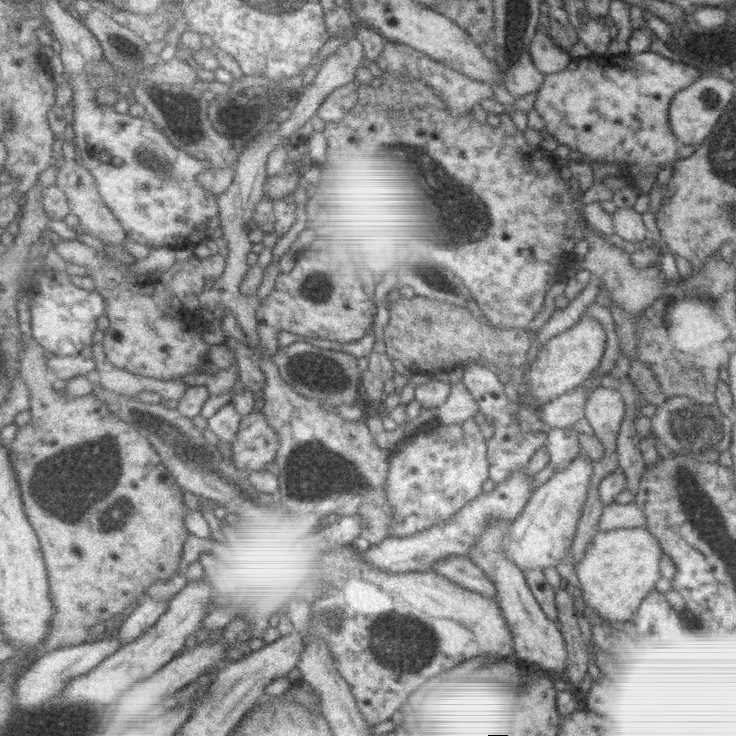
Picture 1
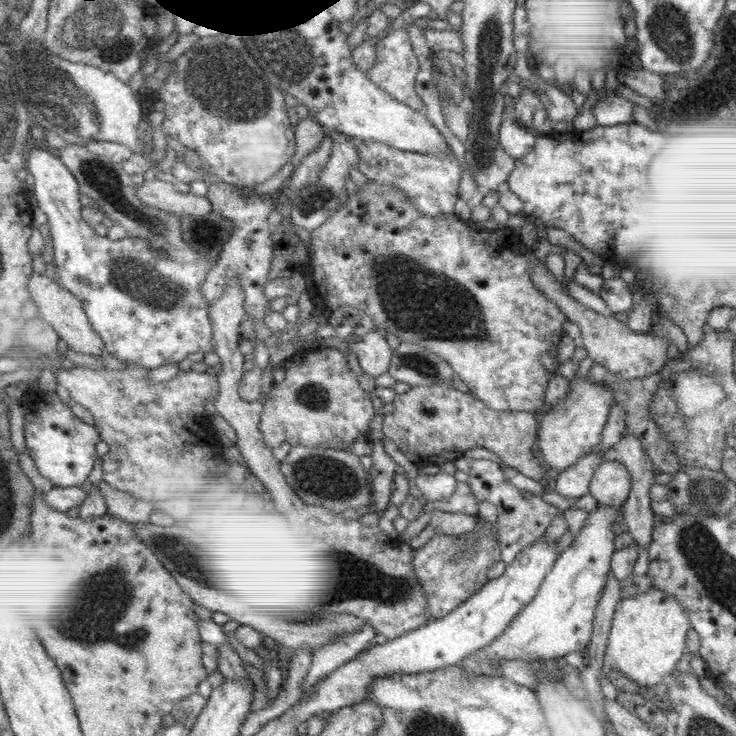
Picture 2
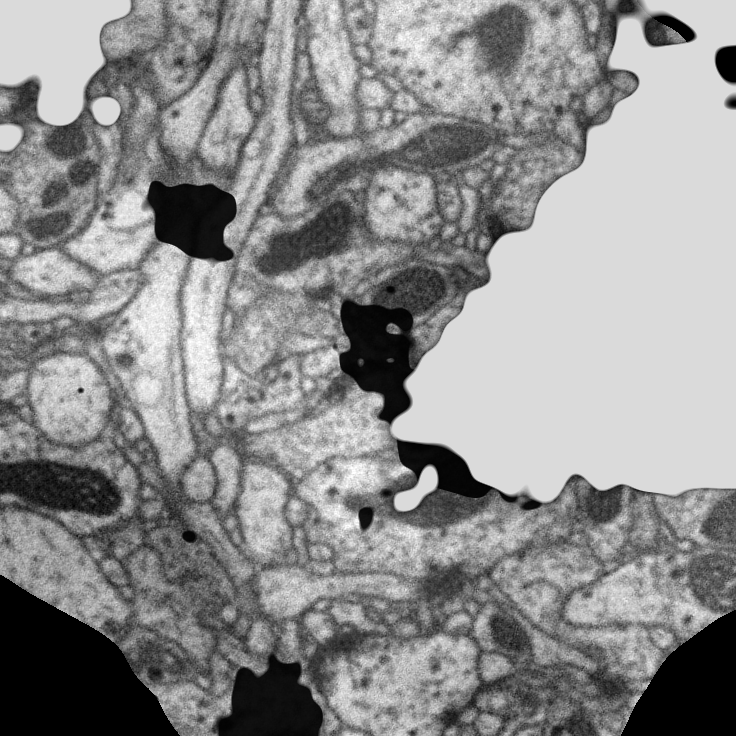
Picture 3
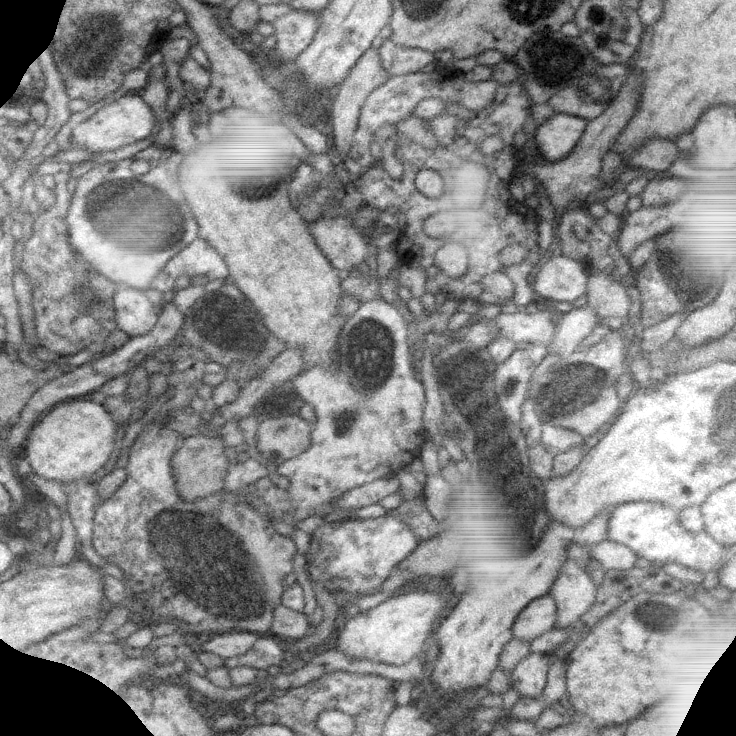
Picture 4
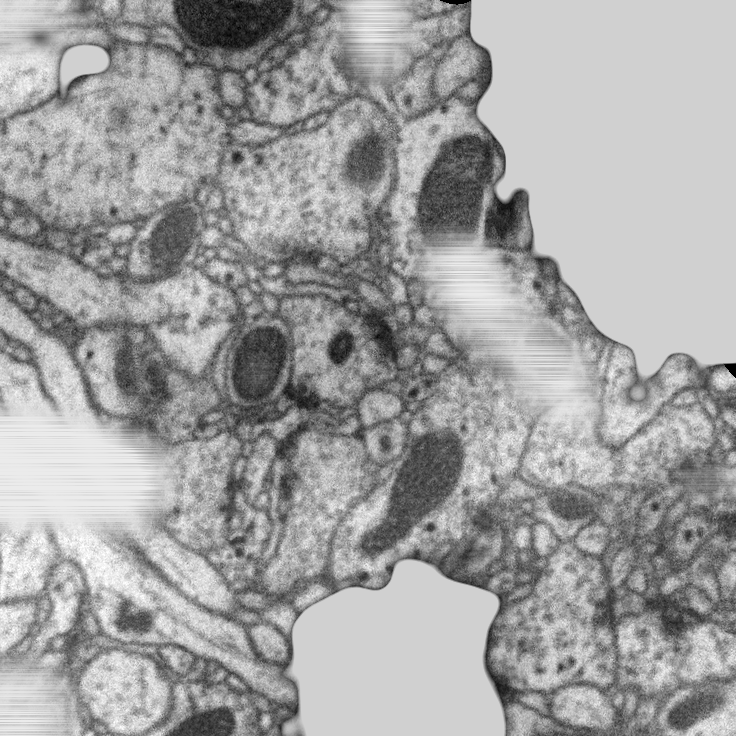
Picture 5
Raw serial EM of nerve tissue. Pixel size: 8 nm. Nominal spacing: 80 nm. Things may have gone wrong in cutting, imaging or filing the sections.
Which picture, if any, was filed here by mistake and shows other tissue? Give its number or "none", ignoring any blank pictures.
4

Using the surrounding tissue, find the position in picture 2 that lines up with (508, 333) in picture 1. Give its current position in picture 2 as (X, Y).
(509, 417)

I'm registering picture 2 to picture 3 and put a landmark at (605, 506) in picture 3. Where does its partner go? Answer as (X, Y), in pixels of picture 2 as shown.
(321, 190)

